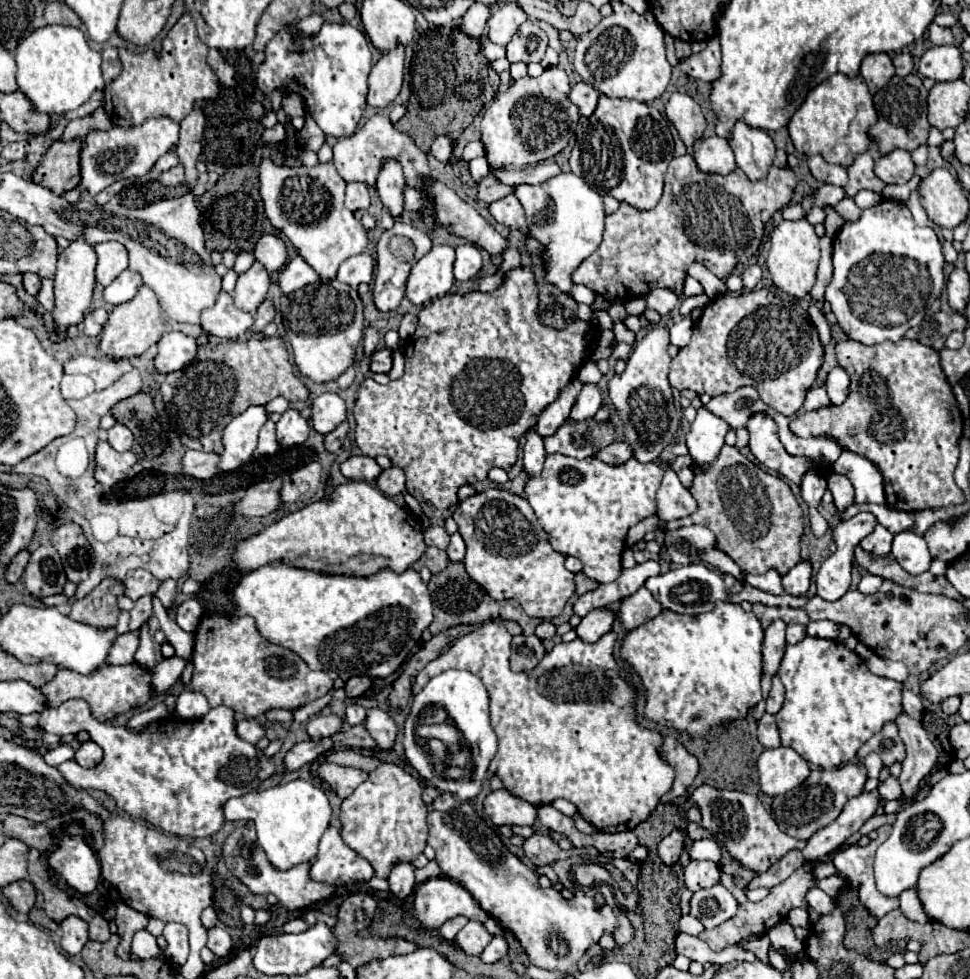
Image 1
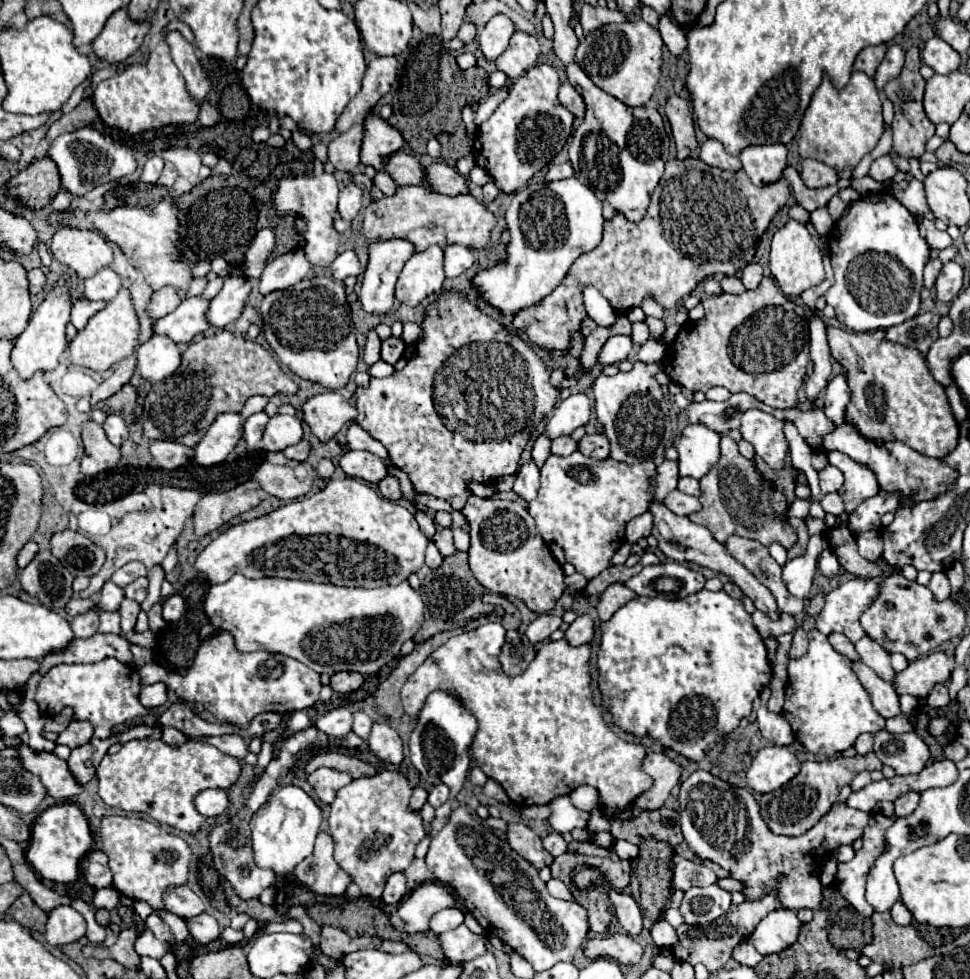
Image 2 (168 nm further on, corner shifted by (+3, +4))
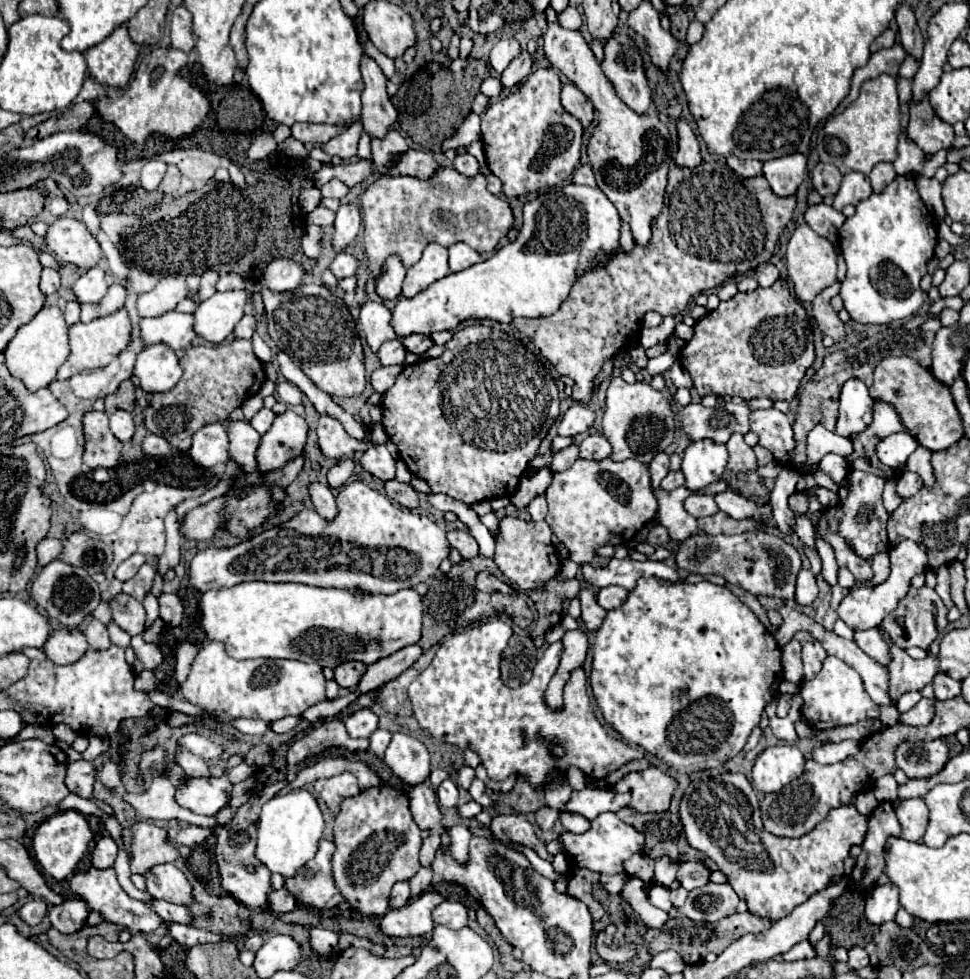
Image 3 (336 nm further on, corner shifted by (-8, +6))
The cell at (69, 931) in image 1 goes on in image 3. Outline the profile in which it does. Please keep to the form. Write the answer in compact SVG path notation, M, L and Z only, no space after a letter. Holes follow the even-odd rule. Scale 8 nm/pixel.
M68 899L62 905L54 905L48 911L52 927L64 935L78 933L86 925L88 915L90 915L90 909L82 899Z

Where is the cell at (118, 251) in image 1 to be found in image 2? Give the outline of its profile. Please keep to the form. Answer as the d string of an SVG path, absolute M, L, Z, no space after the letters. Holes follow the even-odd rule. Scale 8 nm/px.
M59 227L53 233L51 253L61 265L67 265L79 277L95 275L95 271L109 267L113 259L113 251L103 237L75 227Z

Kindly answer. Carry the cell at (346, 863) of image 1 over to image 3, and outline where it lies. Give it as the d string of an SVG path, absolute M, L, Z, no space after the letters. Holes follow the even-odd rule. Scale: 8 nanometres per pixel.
M322 839L318 853L312 861L308 861L298 873L286 881L286 889L304 905L316 909L332 909L344 903L346 899L338 893L338 885L334 885L332 869L332 855L334 855L334 841Z

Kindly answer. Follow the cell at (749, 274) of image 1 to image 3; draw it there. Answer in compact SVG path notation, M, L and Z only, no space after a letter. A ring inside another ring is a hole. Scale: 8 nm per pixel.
M766 263L766 267L756 275L756 281L760 287L770 287L778 277L780 277L778 269L772 263Z

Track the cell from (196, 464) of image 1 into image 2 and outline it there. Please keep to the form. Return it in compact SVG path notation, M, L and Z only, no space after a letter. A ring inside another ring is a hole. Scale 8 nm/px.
M151 441L149 453L159 463L161 469L177 469L191 459L191 447L183 447L181 443L171 441Z

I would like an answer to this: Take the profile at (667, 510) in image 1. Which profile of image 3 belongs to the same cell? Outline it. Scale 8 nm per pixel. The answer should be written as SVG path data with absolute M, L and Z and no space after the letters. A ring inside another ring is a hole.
M692 493L684 501L684 509L694 517L706 517L706 515L714 515L720 511L710 495L696 495L696 493Z

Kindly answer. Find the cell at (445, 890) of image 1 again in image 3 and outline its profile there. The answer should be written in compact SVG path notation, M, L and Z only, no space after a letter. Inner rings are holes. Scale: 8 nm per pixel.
M428 891L422 893L420 897L412 899L410 903L406 903L400 909L390 909L382 921L380 921L380 929L386 935L392 937L414 937L414 935L430 935L434 929L434 921L432 921L432 911L446 901L446 897L438 891Z

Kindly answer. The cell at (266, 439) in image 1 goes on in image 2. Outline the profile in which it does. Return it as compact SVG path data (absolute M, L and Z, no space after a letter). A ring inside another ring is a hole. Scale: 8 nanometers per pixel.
M263 411L251 415L251 417L245 421L245 441L247 441L249 447L257 447L257 445L259 445L267 421L269 421L269 417L267 417L267 413L263 413Z

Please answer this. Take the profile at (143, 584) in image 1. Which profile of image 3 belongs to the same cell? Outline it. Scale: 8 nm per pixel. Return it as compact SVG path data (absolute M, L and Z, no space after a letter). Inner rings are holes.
M136 553L136 555L132 555L132 557L128 557L124 563L120 563L120 567L116 569L116 579L120 579L120 581L128 581L128 579L132 579L136 573L138 573L138 569L146 563L148 559L144 557L144 555L140 555L140 553Z

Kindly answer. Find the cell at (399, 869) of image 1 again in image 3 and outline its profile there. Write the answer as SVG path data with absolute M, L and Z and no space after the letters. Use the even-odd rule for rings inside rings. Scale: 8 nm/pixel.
M400 881L392 887L392 895L390 895L390 907L392 909L400 909L408 903L410 899L410 885L408 881Z

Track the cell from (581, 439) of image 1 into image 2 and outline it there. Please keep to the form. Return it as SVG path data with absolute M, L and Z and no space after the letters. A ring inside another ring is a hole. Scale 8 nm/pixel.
M569 435L559 437L559 439L555 439L555 441L551 443L551 453L553 453L553 455L565 457L565 455L571 455L573 451L577 451L577 441L573 441Z

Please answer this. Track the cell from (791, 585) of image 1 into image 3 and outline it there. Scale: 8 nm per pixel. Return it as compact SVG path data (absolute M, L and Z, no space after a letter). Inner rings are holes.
M802 569L798 573L798 581L796 581L796 603L810 605L810 603L814 603L816 597L818 597L816 577L810 569Z

